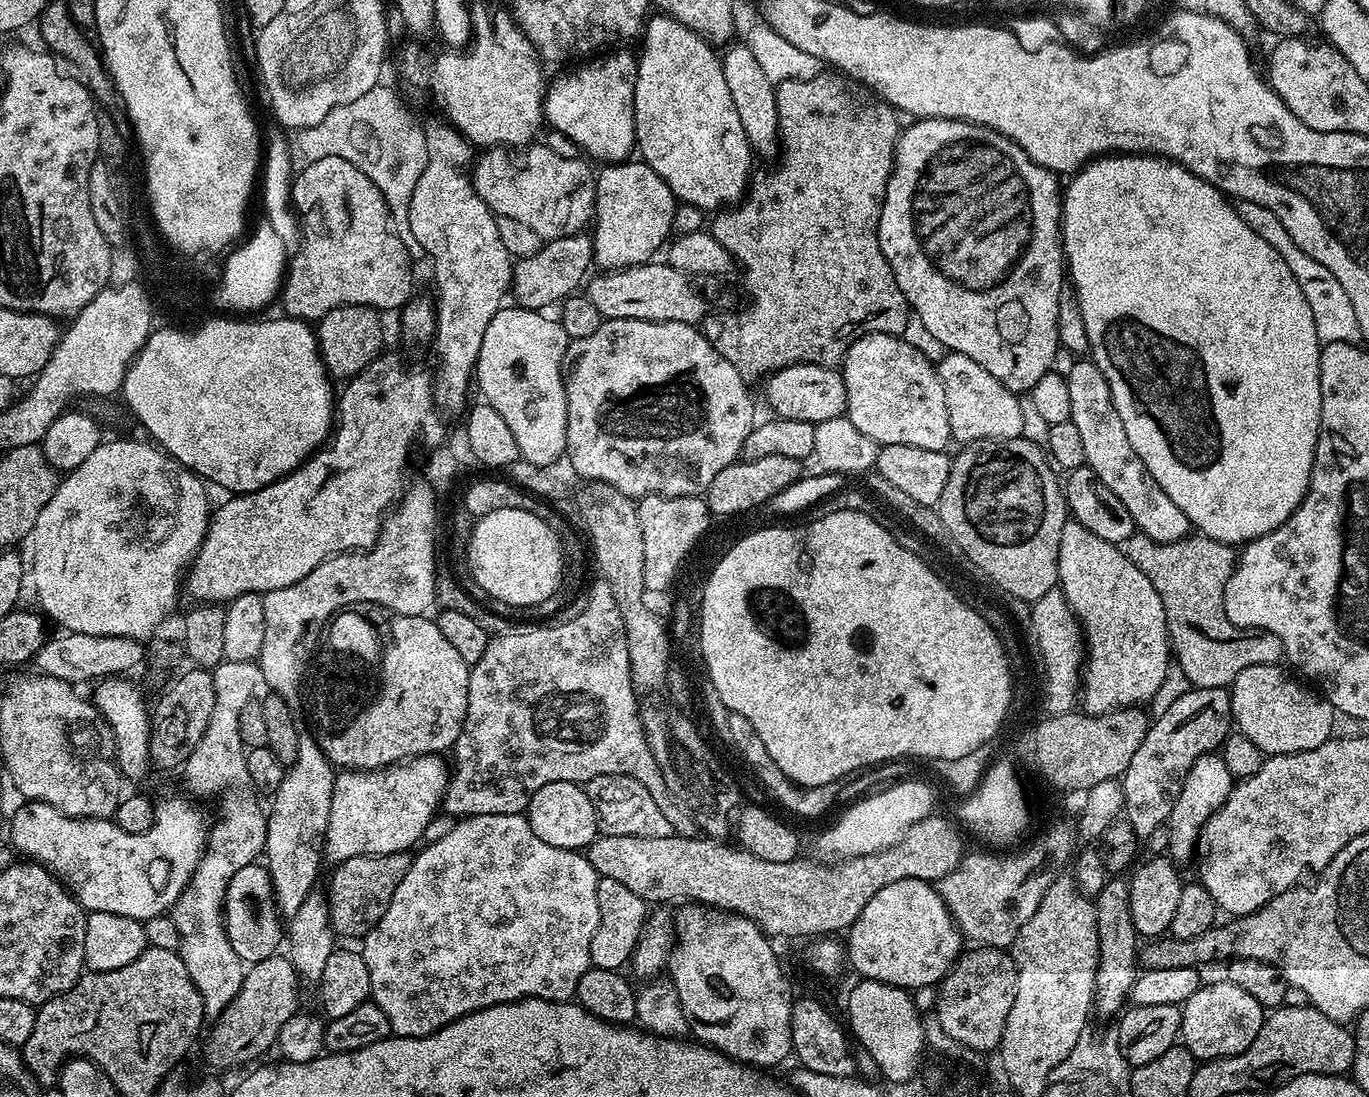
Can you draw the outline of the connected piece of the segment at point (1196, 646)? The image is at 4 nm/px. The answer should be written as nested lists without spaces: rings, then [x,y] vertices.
[[[1139,530],[1132,533],[1129,540],[1122,545],[1126,558],[1154,582],[1154,590],[1158,590],[1158,598],[1162,598],[1162,606],[1166,610],[1170,652],[1174,664],[1193,688],[1228,688],[1246,666],[1266,666],[1280,664],[1285,659],[1284,647],[1278,634],[1270,634],[1264,628],[1239,628],[1226,618],[1224,613],[1224,591],[1230,574],[1236,569],[1238,552],[1233,545],[1211,540],[1208,536],[1189,534],[1182,540],[1169,544],[1154,542]]]

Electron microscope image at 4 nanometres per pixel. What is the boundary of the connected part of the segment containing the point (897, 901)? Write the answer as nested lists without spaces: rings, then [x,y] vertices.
[[[926,880],[890,882],[890,886],[878,890],[878,894],[874,894],[874,898],[866,902],[862,914],[858,914],[852,927],[847,929],[847,936],[846,960],[850,968],[857,972],[857,977],[909,990],[928,988],[931,984],[932,987],[939,985],[962,954],[960,929],[952,921],[950,910],[945,906],[939,891]]]

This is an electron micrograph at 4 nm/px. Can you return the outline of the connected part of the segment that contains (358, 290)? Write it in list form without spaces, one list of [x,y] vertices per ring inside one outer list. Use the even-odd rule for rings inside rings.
[[[318,158],[303,166],[292,182],[292,203],[302,217],[302,239],[287,265],[278,296],[284,303],[283,315],[318,322],[343,304],[367,304],[377,310],[403,308],[414,296],[413,261],[392,231],[378,186],[346,158]]]

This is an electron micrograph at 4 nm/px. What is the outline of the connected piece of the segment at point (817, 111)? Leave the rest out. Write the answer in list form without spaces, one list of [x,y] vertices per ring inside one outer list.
[[[825,70],[814,78],[805,80],[782,81],[776,85],[776,101],[778,102],[780,146],[783,149],[778,157],[778,163],[772,166],[777,168],[772,168],[761,176],[753,175],[743,199],[727,210],[717,211],[711,217],[713,220],[710,225],[712,237],[732,255],[738,268],[744,271],[748,308],[742,309],[741,312],[728,312],[725,316],[713,315],[705,319],[702,331],[705,338],[714,346],[714,350],[718,350],[718,354],[722,354],[722,358],[726,358],[726,362],[730,362],[730,366],[734,366],[734,370],[738,370],[738,374],[742,374],[748,382],[753,382],[752,380],[758,379],[759,376],[767,377],[791,364],[817,364],[836,368],[848,353],[849,346],[859,336],[865,336],[871,332],[900,336],[910,315],[908,299],[902,294],[890,270],[890,262],[886,262],[882,254],[882,246],[878,242],[878,218],[882,210],[888,179],[892,173],[892,163],[896,161],[896,142],[900,139],[902,131],[902,124],[896,121],[897,109],[881,100],[851,76],[845,76],[836,70]]]

